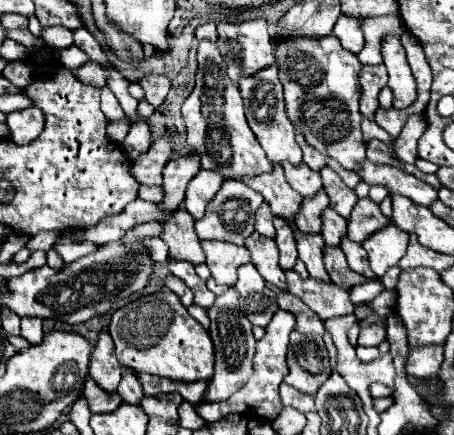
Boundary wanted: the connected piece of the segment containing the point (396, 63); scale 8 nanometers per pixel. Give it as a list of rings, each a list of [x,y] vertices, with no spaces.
[[[388,35],[384,39],[382,57],[384,57],[387,73],[390,75],[387,85],[394,93],[394,109],[408,109],[416,101],[418,93],[416,93],[416,81],[412,77],[399,37]]]

